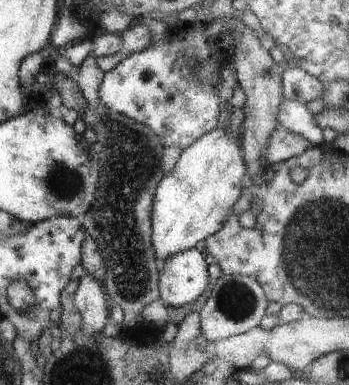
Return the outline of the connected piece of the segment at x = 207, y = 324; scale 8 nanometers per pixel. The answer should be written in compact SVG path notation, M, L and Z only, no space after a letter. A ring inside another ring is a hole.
M222 274L214 283L206 304L200 309L202 333L209 342L228 339L232 335L242 335L253 327L260 326L267 304L263 287L256 279L245 275Z

